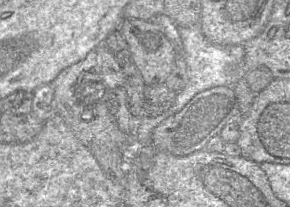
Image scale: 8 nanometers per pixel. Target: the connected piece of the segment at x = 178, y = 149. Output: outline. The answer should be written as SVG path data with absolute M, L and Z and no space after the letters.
M214 87L196 94L184 108L160 123L153 130L151 144L157 151L166 151L175 156L187 156L203 150L208 141L219 135L226 124L240 119L233 87Z

